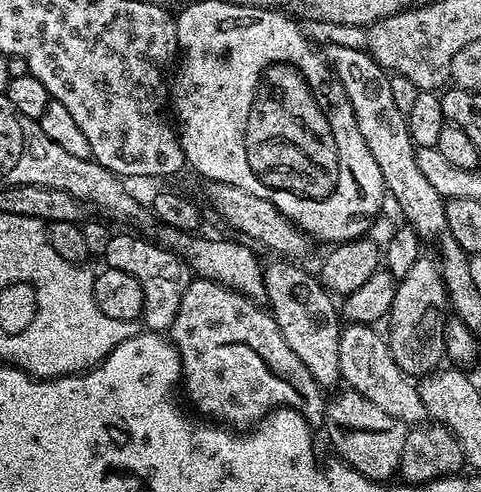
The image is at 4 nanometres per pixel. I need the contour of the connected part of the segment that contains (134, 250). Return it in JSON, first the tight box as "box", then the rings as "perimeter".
{"box":[104,235,194,333],"perimeter":[[[112,235],[104,243],[104,263],[130,273],[141,285],[144,302],[142,323],[152,333],[171,332],[174,317],[178,317],[178,307],[182,305],[182,296],[194,278],[194,272],[185,259],[167,246],[164,247],[159,247],[148,239],[139,239],[136,235]]]}

